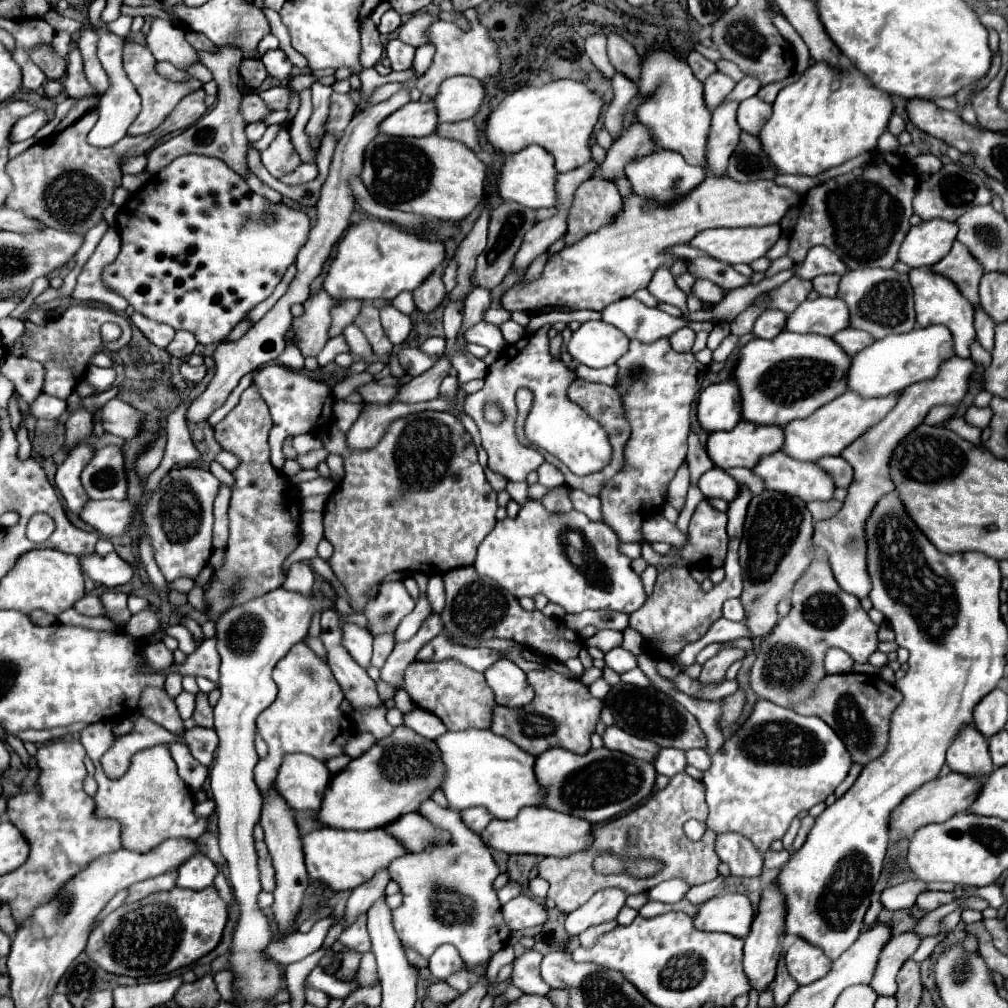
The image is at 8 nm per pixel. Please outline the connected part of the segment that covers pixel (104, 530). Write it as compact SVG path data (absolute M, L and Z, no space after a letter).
M89 500L79 516L99 534L113 538L127 530L127 520L133 520L135 508L127 500Z

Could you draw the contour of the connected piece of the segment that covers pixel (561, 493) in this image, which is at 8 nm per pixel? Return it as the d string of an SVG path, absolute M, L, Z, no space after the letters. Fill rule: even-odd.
M565 484L549 490L541 502L547 506L547 510L553 510L553 512L567 512L573 508L571 504L571 498L569 498L569 488Z

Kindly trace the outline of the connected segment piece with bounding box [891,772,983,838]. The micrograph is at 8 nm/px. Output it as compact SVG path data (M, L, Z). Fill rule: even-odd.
M951 772L947 776L941 776L941 778L935 778L931 780L929 784L923 784L921 788L917 788L913 794L909 794L901 806L897 806L897 810L893 812L893 834L897 838L909 838L913 836L913 832L919 828L919 826L925 826L925 824L933 824L933 822L945 822L949 820L953 814L961 814L965 812L973 802L975 798L979 796L979 790L981 790L981 782L983 782L983 776L977 776L977 778L971 778L971 776L965 776L965 774L957 774L957 772Z

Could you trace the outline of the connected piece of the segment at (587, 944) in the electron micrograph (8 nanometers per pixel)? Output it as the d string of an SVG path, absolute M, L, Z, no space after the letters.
M617 920L605 922L605 924L601 924L601 926L591 926L585 934L579 936L579 938L581 938L581 946L583 946L583 948L591 948L591 946L597 942L599 936L603 936L603 934L609 932L609 930L613 930L615 926L617 926Z

